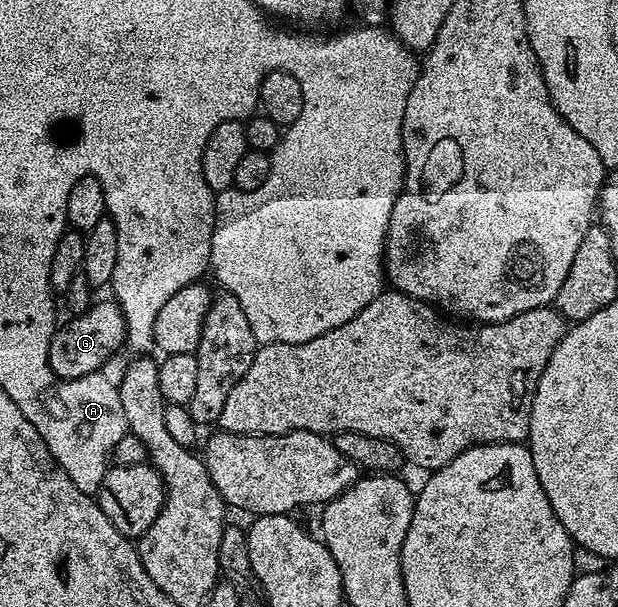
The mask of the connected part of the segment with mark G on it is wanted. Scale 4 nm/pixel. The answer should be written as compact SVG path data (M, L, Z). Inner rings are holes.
M94 301L85 308L90 310L85 310L78 318L71 319L62 330L61 327L54 329L53 339L49 341L49 362L58 377L81 377L100 371L105 361L114 357L124 347L125 317L116 301L108 301Z

